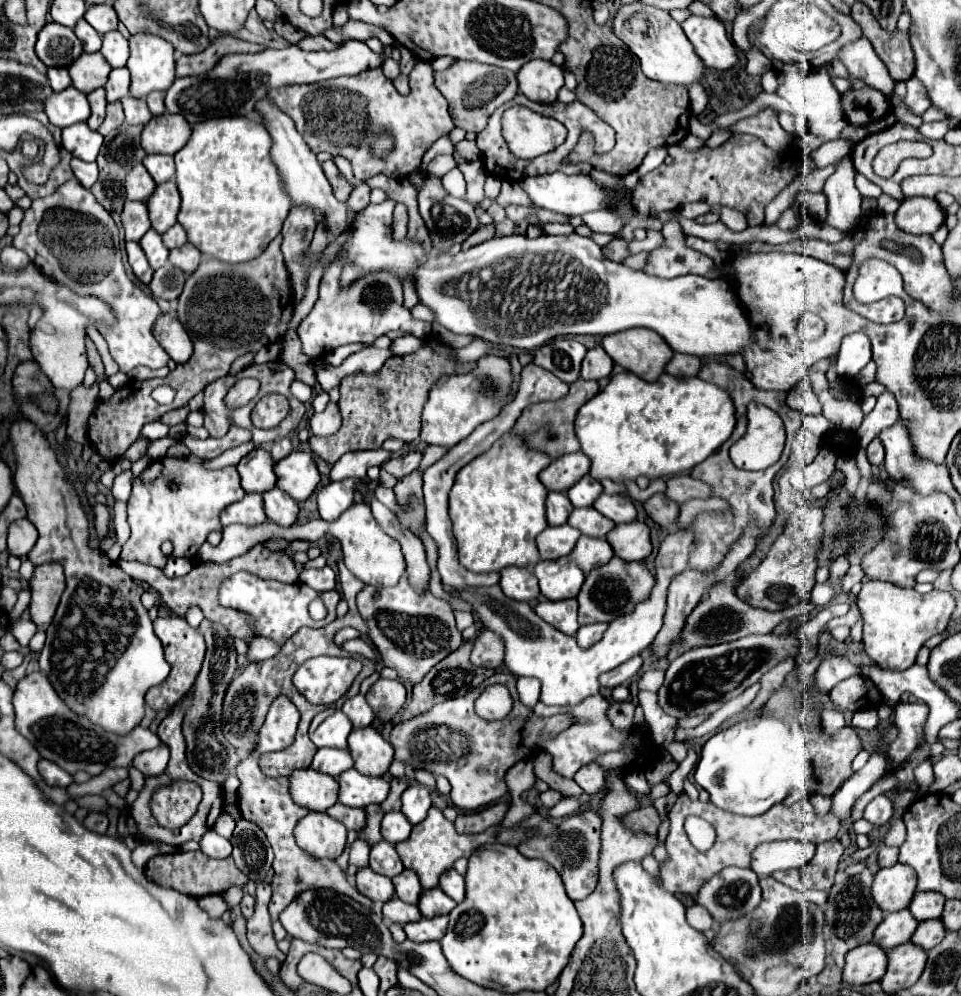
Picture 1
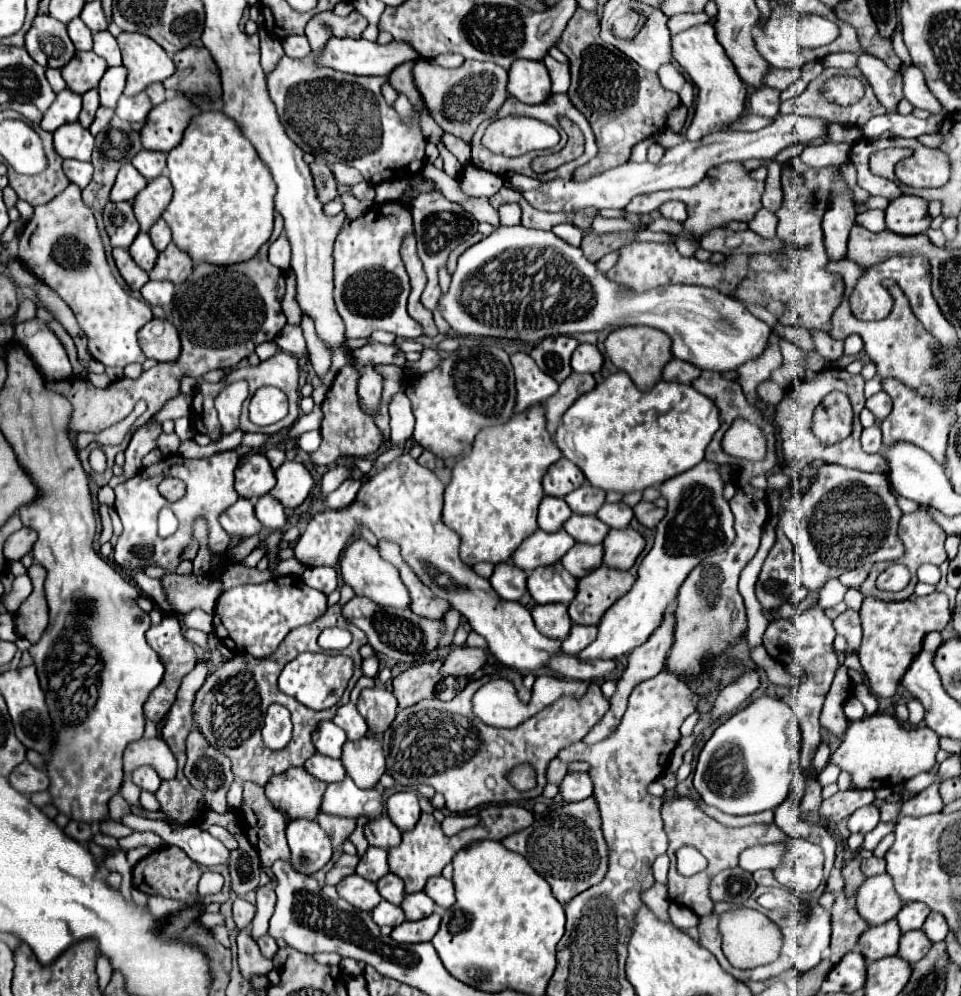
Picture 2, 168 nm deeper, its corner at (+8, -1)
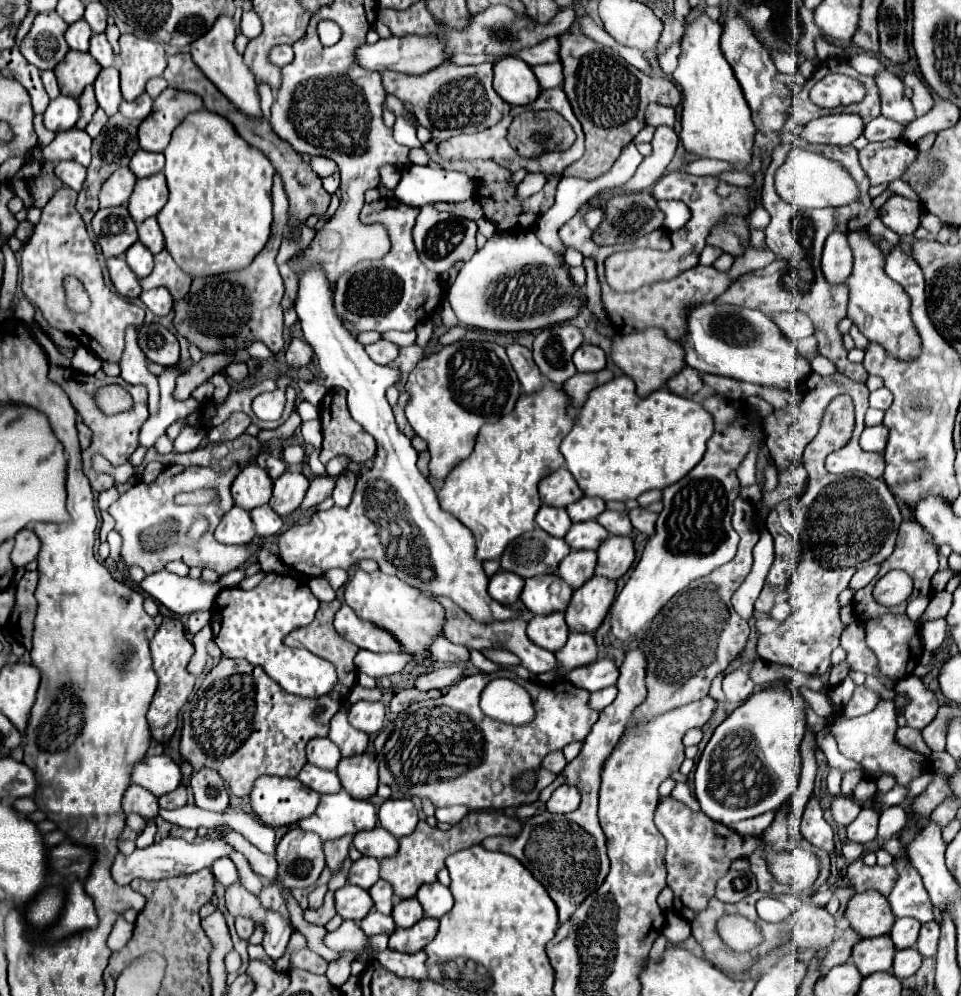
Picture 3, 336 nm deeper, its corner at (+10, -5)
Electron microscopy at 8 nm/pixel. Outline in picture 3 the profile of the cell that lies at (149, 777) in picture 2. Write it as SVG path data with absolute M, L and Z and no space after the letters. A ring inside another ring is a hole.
M130 784L124 800L122 800L122 808L126 814L136 812L142 818L156 818L158 816L158 800L152 792L148 792L146 788L138 786L138 784Z

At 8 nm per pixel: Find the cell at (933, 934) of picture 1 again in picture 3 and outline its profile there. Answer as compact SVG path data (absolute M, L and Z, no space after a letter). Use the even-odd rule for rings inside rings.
M906 948L906 950L896 950L896 956L894 956L894 974L902 980L902 978L908 978L912 976L922 964L922 958L920 958L920 952L916 948Z

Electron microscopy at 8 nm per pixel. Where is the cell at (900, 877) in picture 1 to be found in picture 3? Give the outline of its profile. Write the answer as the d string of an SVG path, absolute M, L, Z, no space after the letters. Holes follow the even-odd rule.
M876 890L854 894L848 902L844 916L862 938L888 934L894 924L894 914L890 910L888 900Z

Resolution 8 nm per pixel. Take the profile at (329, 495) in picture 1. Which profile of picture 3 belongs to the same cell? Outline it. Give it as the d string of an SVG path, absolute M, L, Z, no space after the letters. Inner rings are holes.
M350 472L350 476L348 476L348 474L338 476L338 480L336 480L336 488L334 488L334 494L332 494L336 506L346 508L346 506L350 504L350 500L352 500L352 492L354 492L354 486L356 486L356 476L354 476L352 472Z

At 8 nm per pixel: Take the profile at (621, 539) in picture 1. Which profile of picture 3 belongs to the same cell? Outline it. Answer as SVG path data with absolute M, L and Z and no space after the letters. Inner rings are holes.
M610 536L598 548L596 574L618 580L632 568L634 558L636 552L630 536Z

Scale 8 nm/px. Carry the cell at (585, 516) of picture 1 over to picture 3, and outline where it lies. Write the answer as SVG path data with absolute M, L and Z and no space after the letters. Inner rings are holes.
M588 520L572 524L564 540L572 550L596 550L608 536L610 532L604 526L600 526L596 520Z

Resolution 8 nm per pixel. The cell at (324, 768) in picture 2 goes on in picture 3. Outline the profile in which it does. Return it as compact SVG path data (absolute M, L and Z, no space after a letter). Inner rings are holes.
M306 764L304 770L298 774L298 780L312 788L314 792L318 794L334 794L338 792L342 786L340 786L340 778L334 770L322 770L314 764Z

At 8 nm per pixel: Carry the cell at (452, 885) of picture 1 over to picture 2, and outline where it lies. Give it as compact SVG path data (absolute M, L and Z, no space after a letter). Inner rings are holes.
M434 876L426 882L424 892L436 902L436 906L440 908L450 908L456 898L454 898L454 886L452 880L446 880L444 876Z

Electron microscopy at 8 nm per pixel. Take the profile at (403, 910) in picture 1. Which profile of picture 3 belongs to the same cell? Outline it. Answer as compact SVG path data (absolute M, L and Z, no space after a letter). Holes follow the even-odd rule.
M370 910L368 916L360 922L360 928L368 936L374 936L374 934L382 934L382 932L392 934L396 930L396 924L394 924L394 918L392 916L384 916L378 910Z

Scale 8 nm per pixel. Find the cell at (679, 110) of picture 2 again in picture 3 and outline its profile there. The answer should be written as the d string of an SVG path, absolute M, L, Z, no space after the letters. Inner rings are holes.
M650 104L646 110L646 124L658 128L658 126L674 126L676 122L676 110L672 106L662 104Z

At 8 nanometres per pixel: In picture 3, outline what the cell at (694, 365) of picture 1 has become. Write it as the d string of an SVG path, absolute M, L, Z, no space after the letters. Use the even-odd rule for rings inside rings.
M684 366L676 376L672 376L666 386L670 392L674 394L680 394L684 398L692 398L700 388L702 388L702 378L696 370L692 370L690 366Z

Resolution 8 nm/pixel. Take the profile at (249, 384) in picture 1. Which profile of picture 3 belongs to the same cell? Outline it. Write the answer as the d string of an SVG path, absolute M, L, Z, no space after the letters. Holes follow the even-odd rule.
M234 412L226 422L220 426L214 426L208 430L210 442L224 442L224 440L234 440L244 434L244 430L250 426L250 418L246 414Z

